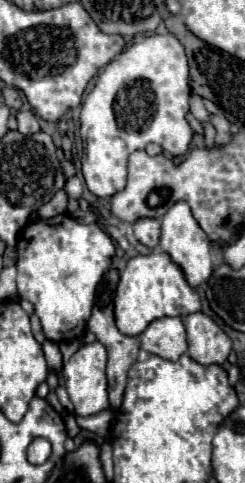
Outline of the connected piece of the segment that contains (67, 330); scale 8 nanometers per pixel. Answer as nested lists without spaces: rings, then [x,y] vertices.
[[[70,214],[60,216],[56,220],[52,218],[38,218],[32,224],[28,224],[18,240],[16,246],[16,268],[18,268],[18,292],[20,298],[26,298],[34,304],[34,312],[42,322],[44,334],[52,342],[68,342],[76,340],[84,334],[86,322],[90,318],[94,296],[98,282],[102,280],[104,272],[112,266],[112,256],[116,252],[116,244],[112,236],[108,236],[96,222],[94,224],[80,224]]]

